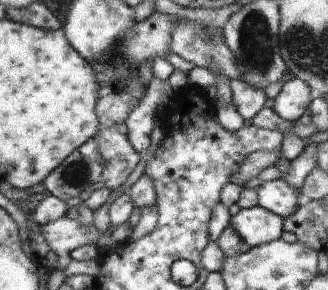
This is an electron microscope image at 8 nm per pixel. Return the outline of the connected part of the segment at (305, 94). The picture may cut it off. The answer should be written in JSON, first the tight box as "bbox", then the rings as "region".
{"bbox":[272,76,311,122],"region":[[[287,76],[281,92],[274,99],[272,110],[287,122],[299,122],[308,113],[311,91],[305,82]]]}

